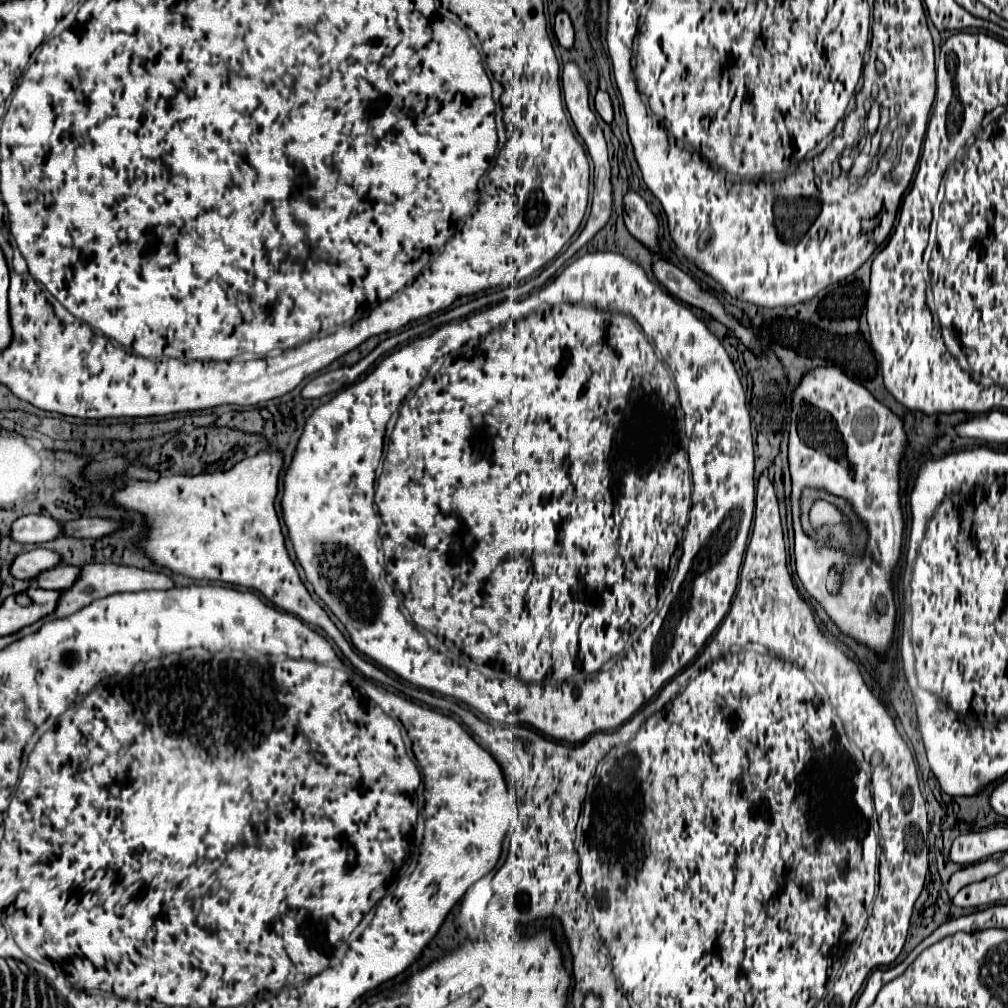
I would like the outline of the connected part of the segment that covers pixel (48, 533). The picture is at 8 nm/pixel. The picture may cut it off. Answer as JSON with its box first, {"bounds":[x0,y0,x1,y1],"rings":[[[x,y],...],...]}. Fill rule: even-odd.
{"bounds":[10,515,60,543],"rings":[[[24,515],[10,527],[10,537],[18,543],[46,543],[60,537],[60,523],[48,515]]]}

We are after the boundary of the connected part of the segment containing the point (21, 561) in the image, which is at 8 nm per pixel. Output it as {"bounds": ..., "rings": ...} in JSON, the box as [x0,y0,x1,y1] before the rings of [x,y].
{"bounds":[10,549,60,579],"rings":[[[32,549],[28,553],[18,555],[12,565],[10,565],[10,573],[16,579],[32,579],[36,577],[40,571],[44,569],[52,569],[60,563],[60,555],[48,549]]]}

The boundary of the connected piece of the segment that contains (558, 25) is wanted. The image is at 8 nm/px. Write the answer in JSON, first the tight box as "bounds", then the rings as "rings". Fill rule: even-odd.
{"bounds":[554,9,574,49],"rings":[[[558,9],[556,13],[556,23],[554,23],[554,33],[556,33],[556,39],[562,47],[570,49],[572,43],[574,43],[574,29],[572,29],[572,21],[568,17],[568,13],[564,9]]]}

